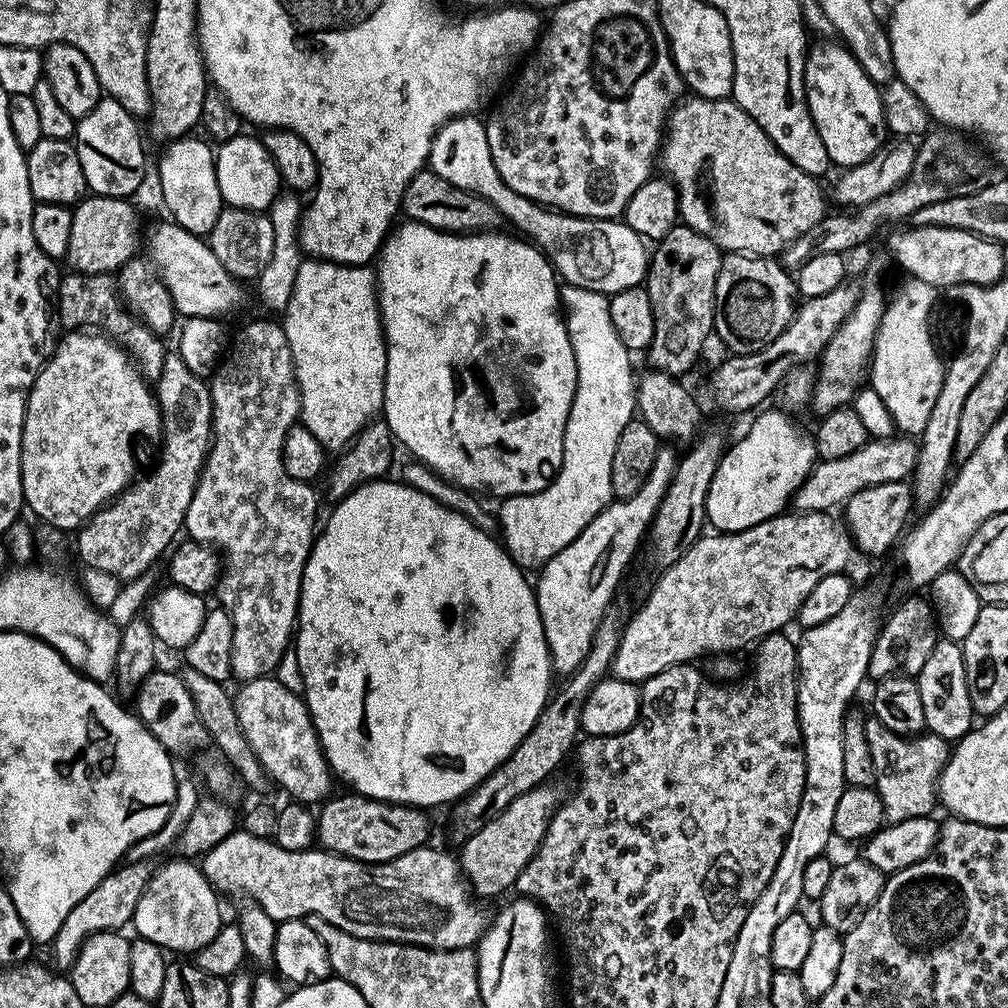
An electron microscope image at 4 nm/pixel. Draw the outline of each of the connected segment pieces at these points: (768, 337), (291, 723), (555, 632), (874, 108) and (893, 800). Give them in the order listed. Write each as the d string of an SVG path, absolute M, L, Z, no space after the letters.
M729 252L721 259L712 327L715 339L720 339L729 353L741 356L760 352L790 326L798 307L798 284L788 276L791 276L789 269L770 256Z
M275 675L263 676L262 678L254 678L253 680L245 680L243 683L239 685L240 689L235 689L234 692L234 703L236 706L236 713L238 714L238 726L242 726L242 734L246 738L246 742L250 742L250 750L254 750L254 754L260 759L260 764L264 768L265 772L268 773L269 777L273 781L276 780L281 784L282 787L285 788L286 791L289 792L291 799L293 801L299 802L305 806L316 806L321 802L329 799L330 793L333 791L332 784L334 785L334 777L332 775L332 769L328 767L328 760L324 757L324 751L320 748L320 739L318 738L318 734L316 733L316 727L314 726L314 722L310 718L310 714L308 713L308 705L304 703L303 695L291 692L290 689L287 688L286 685L283 684L282 681L276 680L277 677Z
M661 446L657 450L654 466L650 466L650 474L646 476L646 482L642 482L638 494L626 500L613 499L592 519L590 526L566 546L566 550L558 550L558 554L539 569L540 577L534 580L536 605L542 618L548 657L557 677L571 676L578 666L582 666L582 658L590 654L590 642L594 642L594 634L609 611L608 603L628 563L635 558L640 544L642 548L645 543L652 519L676 473L678 452L672 448L675 447Z
M822 40L820 44L812 47L809 47L807 54L805 55L804 63L804 96L807 98L808 112L811 114L811 118L815 123L815 128L818 130L819 137L822 138L822 144L826 147L827 156L829 161L838 168L852 167L854 165L860 165L876 153L877 149L883 147L883 144L886 140L887 128L885 126L885 116L884 111L882 110L881 96L879 85L876 85L872 79L862 70L862 66L858 65L857 60L854 58L851 51L848 48L845 48L843 43L833 40L834 42L826 42L830 40Z
M875 718L865 719L864 725L866 726L866 742L870 742L870 754L874 754L877 775L875 787L879 789L884 798L885 821L888 824L897 824L906 818L929 815L933 811L931 808L937 807L938 804L938 785L942 770L948 761L949 741L931 734L921 734L911 738L899 736L894 734L894 730L882 726L882 722L878 722Z

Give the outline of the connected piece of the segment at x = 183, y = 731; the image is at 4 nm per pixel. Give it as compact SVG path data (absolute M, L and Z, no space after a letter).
M157 670L150 673L146 679L135 689L136 708L135 715L148 727L150 734L162 742L162 746L169 754L176 752L188 752L191 748L200 748L209 743L208 732L202 726L198 718L198 712L194 710L194 700L186 686L183 675Z

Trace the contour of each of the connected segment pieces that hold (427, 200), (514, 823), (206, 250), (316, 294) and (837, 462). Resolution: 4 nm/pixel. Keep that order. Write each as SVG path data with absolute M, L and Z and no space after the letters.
M421 170L410 178L404 191L402 212L411 223L425 224L439 232L459 232L471 234L473 232L491 232L499 229L502 217L492 203L470 190L462 190L454 186L454 182L446 182L438 173L431 170Z
M552 782L540 784L534 790L526 790L526 794L514 798L506 810L489 816L482 830L478 830L462 845L458 852L460 871L470 881L471 887L477 893L481 892L481 897L500 896L515 885L518 874L526 870L526 862L534 858L548 829L548 820L561 800L562 795Z
M167 223L154 225L148 232L148 240L146 232L146 256L170 290L177 313L184 318L224 318L227 312L234 311L243 302L245 285L218 262L207 239L190 234L181 224Z
M304 258L298 266L298 274L294 281L293 293L290 294L288 309L283 313L282 323L286 342L290 342L292 351L292 365L296 371L296 385L300 387L300 414L299 423L306 426L318 442L329 453L340 454L352 442L353 439L368 424L371 424L381 415L384 406L384 379L386 378L386 362L388 361L388 347L384 341L384 323L380 320L380 301L378 299L378 276L371 267L362 264L335 264L329 260Z
M872 438L867 444L863 444L858 450L854 450L854 454L846 454L846 458L820 460L796 491L794 497L795 511L802 513L836 510L847 504L850 497L858 494L858 490L866 490L870 486L878 486L895 480L907 481L916 471L918 444L912 438L896 439Z

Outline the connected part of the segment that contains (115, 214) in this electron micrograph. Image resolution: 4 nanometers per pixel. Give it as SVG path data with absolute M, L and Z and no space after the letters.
M85 195L72 208L70 222L70 246L66 257L67 267L82 274L115 273L125 262L133 259L141 251L142 240L136 235L140 232L140 220L136 217L133 201L119 196Z

